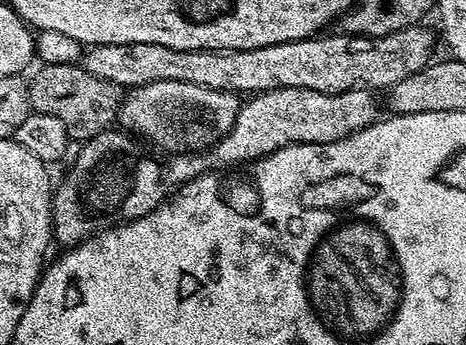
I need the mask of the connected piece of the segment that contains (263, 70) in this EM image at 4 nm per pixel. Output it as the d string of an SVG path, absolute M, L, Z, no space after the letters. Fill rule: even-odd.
M425 23L409 25L403 31L382 37L352 37L349 33L335 31L331 37L314 35L301 41L254 49L183 51L155 43L94 45L84 50L83 67L95 75L95 79L103 79L108 85L118 87L179 79L238 95L256 95L287 87L324 93L342 93L352 89L385 91L390 85L399 83L399 79L407 79L407 75L415 75L415 71L430 64L434 56L433 33L427 26Z

